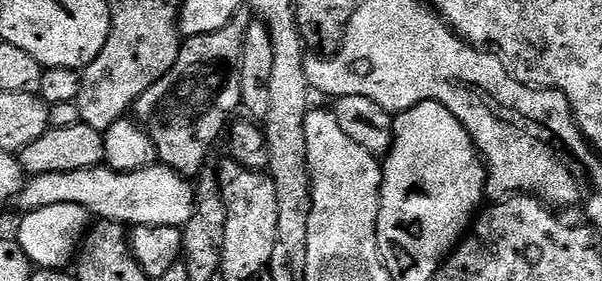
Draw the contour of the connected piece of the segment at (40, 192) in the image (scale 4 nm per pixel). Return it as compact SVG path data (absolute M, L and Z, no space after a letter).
M106 164L93 166L76 172L52 172L48 176L33 176L22 190L20 204L23 211L42 210L48 204L80 204L91 215L108 222L121 222L127 227L135 226L176 226L185 227L192 220L196 205L196 190L189 186L187 179L169 166L155 164L138 171L116 171Z

